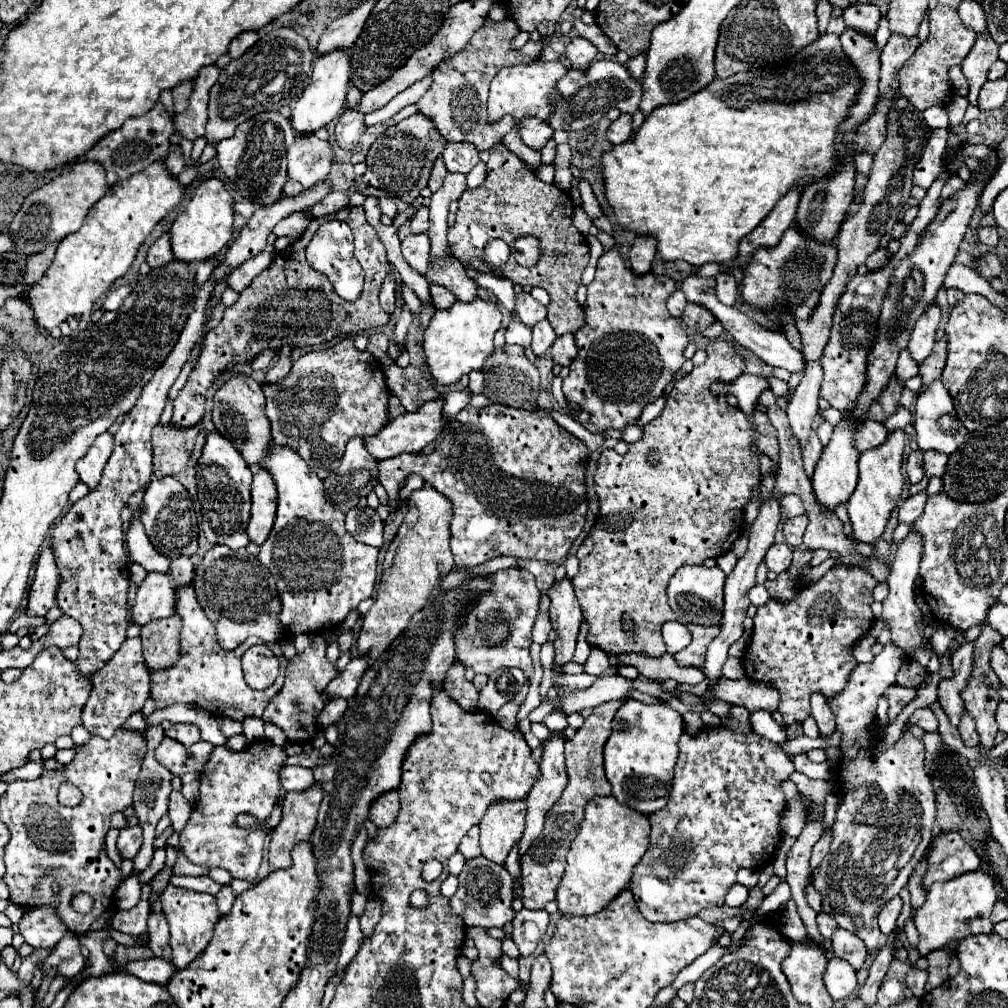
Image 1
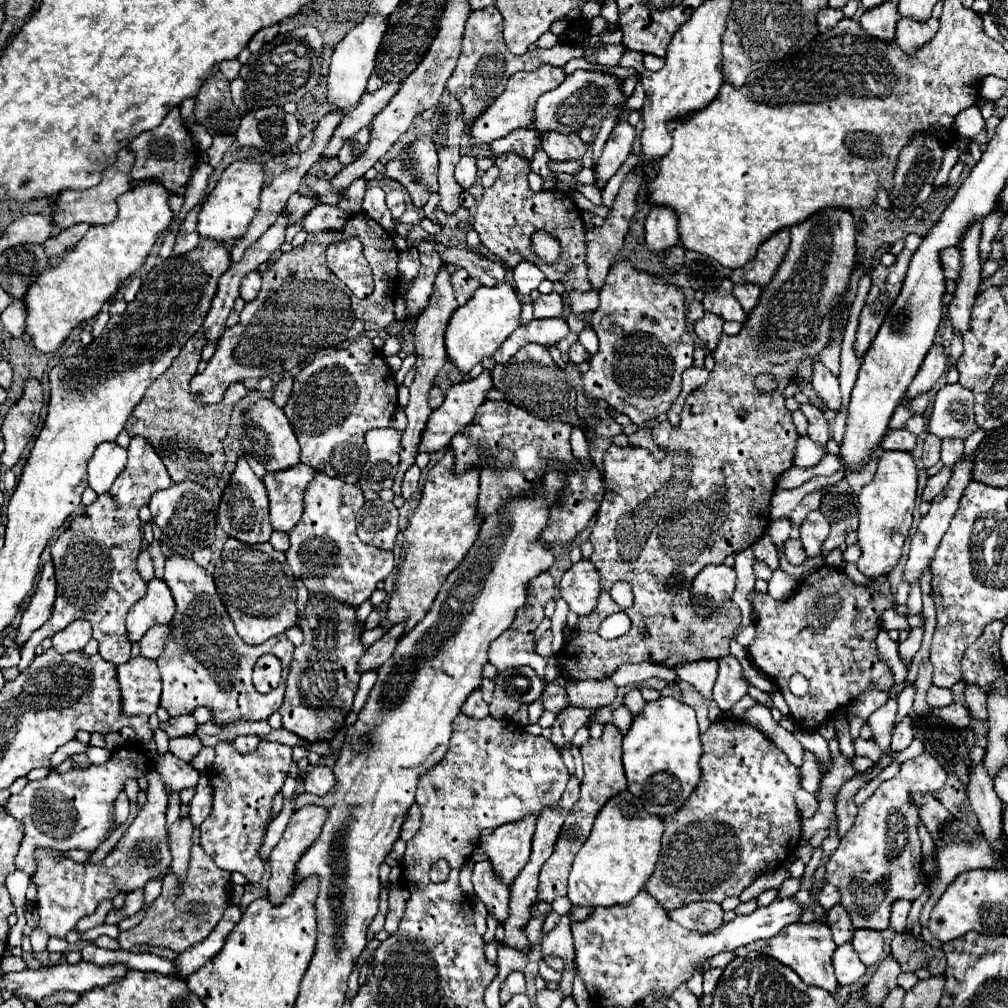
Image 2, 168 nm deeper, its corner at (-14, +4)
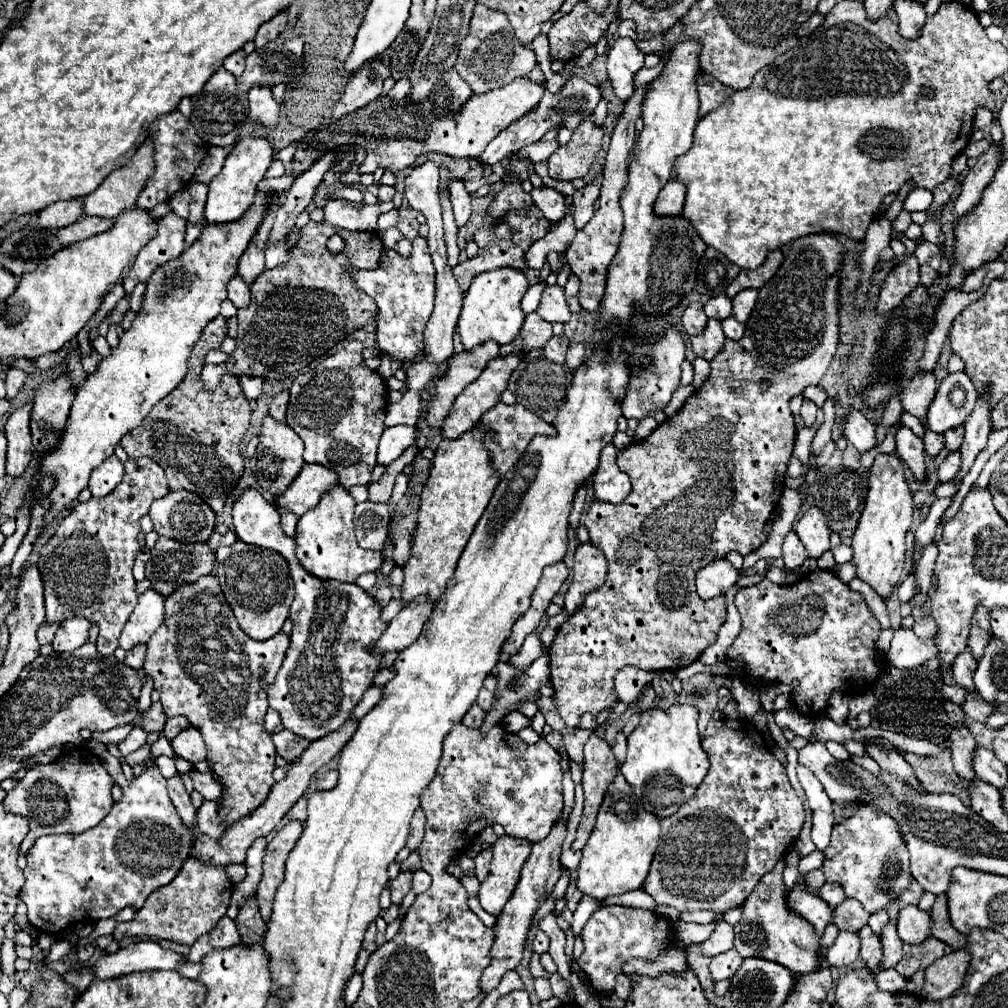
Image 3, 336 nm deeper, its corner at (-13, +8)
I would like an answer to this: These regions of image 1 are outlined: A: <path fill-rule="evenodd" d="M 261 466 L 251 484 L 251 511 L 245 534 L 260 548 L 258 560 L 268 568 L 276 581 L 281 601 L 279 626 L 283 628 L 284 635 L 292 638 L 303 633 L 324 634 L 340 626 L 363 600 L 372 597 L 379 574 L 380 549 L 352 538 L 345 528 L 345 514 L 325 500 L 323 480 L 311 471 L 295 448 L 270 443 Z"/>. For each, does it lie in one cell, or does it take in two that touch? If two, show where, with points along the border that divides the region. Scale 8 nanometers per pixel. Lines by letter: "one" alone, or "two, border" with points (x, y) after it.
A: two, border (262, 467), (273, 479), (276, 491), (276, 510), (271, 529), (267, 537), (258, 546)

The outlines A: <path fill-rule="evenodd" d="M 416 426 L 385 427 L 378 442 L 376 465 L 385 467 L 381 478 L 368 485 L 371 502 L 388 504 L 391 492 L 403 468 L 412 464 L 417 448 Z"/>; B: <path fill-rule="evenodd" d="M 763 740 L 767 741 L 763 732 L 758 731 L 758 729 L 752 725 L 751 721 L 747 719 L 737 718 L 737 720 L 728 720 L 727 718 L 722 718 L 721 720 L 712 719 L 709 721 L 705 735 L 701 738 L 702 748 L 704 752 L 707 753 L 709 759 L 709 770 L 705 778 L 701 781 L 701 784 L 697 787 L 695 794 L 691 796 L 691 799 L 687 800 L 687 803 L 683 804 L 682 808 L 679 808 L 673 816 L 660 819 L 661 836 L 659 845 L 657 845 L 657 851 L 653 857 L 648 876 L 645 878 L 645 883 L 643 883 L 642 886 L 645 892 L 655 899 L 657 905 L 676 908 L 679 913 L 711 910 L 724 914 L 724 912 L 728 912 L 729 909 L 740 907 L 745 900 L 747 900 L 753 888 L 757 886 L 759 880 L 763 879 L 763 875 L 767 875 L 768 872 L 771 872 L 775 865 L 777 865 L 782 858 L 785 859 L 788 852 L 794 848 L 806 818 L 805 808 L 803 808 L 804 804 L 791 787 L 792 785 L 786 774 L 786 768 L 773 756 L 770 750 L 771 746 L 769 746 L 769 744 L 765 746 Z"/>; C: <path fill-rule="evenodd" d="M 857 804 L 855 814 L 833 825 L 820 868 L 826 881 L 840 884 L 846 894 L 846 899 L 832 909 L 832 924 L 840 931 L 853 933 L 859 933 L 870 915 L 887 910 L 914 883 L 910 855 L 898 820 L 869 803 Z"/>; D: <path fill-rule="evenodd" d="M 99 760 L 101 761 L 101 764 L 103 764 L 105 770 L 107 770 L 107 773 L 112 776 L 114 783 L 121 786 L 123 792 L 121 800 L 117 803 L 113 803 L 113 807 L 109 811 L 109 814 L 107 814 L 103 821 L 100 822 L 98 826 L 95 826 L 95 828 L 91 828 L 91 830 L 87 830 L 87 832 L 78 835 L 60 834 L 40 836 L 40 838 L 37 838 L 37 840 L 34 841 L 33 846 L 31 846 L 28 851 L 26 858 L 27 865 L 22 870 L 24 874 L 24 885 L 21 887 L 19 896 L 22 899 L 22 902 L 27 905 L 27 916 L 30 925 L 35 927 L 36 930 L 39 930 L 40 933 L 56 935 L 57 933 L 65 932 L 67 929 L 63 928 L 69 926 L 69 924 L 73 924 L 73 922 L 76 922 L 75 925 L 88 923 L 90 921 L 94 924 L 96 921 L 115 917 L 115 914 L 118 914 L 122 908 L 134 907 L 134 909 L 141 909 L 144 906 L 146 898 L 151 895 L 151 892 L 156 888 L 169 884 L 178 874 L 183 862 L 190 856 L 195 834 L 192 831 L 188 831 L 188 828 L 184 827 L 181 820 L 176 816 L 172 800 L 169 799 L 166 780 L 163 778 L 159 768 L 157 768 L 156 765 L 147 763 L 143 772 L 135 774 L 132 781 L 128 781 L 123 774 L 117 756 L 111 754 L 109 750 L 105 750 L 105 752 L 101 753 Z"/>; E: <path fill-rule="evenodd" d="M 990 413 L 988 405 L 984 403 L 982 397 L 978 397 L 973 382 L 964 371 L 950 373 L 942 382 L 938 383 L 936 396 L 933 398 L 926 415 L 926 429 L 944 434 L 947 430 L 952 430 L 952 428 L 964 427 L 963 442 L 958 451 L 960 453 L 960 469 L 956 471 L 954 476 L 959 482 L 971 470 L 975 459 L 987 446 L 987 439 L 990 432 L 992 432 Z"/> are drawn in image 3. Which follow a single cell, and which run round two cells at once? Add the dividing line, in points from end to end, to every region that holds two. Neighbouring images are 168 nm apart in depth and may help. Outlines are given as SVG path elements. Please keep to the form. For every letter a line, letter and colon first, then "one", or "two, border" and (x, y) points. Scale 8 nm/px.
A: two, border (416, 440), (397, 459), (385, 467)
B: one
C: two, border (846, 898), (856, 899), (870, 914)
D: one
E: two, border (978, 397), (973, 409), (966, 418), (964, 426)

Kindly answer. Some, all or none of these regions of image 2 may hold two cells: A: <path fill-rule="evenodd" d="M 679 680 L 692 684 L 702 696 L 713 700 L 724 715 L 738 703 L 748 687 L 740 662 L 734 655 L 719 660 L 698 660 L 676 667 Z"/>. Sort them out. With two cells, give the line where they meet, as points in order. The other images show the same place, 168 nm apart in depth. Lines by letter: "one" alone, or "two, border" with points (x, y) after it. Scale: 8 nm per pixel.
A: two, border (717, 661), (718, 668), (712, 687), (713, 699)

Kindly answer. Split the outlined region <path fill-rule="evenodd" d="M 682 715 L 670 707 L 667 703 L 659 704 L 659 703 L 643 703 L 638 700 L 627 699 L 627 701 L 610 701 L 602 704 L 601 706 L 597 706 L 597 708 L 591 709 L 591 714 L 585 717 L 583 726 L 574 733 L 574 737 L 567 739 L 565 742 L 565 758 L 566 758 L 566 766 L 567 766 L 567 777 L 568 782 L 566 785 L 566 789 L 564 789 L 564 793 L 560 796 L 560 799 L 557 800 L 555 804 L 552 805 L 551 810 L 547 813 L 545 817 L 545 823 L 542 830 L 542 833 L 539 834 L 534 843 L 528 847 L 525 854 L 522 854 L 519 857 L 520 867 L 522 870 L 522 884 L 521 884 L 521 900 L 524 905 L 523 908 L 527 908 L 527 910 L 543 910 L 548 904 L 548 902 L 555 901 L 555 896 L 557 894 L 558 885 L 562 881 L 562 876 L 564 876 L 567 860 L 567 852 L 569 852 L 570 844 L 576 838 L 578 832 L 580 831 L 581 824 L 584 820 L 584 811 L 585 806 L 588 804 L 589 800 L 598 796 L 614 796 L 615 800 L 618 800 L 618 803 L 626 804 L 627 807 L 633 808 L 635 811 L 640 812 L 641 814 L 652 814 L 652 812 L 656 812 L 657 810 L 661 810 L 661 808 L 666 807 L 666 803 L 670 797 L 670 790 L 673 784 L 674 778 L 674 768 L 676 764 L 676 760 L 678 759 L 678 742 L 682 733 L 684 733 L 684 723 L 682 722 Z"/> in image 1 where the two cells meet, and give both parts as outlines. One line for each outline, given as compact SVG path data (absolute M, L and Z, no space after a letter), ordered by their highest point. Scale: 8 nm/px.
M623 701L612 719L610 737L603 749L605 776L618 803L646 815L666 807L678 759L678 742L685 730L682 721L682 715L667 703Z
M610 701L591 709L591 714L585 717L583 726L574 733L574 737L565 742L568 777L566 789L547 813L542 833L525 854L519 857L522 870L520 898L523 908L527 910L543 910L548 902L555 901L567 864L567 852L580 831L586 804L592 798L611 795L610 783L605 776L603 749L610 737L612 719L622 704L623 701Z

